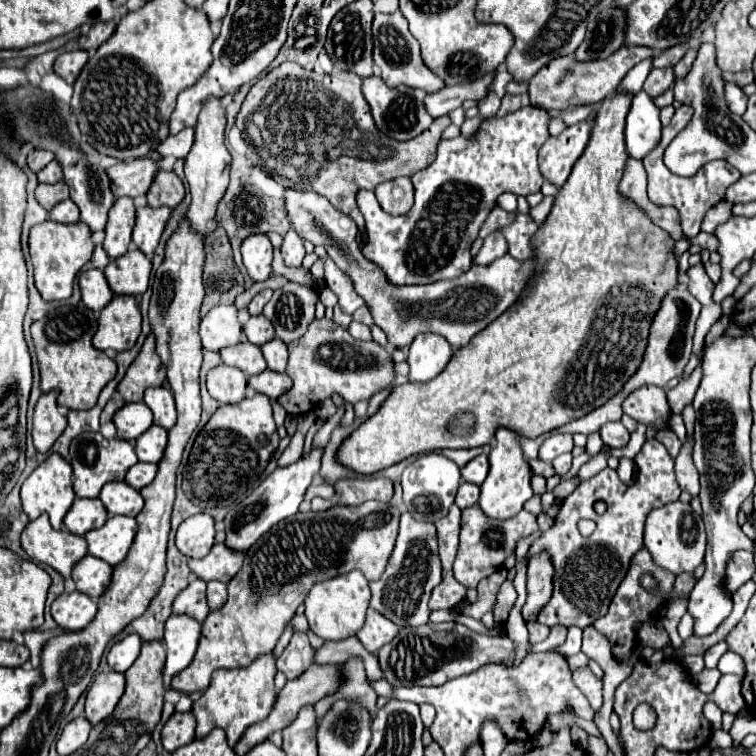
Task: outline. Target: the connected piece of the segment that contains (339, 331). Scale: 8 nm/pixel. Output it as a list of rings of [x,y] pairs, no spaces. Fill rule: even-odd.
[[[322,318],[314,320],[306,334],[288,344],[288,366],[286,374],[292,378],[290,392],[282,394],[278,402],[292,414],[304,414],[316,408],[322,400],[330,398],[332,394],[340,394],[346,402],[360,402],[372,398],[378,390],[386,388],[394,380],[392,362],[382,346],[376,342],[358,342],[354,340],[344,328],[336,326],[332,320]]]

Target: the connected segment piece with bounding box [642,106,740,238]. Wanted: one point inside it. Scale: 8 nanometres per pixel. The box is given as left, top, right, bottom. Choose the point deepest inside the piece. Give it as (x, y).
(694, 196)

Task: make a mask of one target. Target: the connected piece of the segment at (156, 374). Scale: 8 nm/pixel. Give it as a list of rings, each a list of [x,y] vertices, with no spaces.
[[[148,334],[140,354],[126,370],[126,376],[120,380],[116,392],[124,398],[124,402],[140,402],[146,388],[160,386],[164,380],[166,368],[154,350],[154,334]]]

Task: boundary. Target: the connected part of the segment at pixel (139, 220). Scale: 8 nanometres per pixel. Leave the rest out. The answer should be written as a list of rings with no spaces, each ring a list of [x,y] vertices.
[[[150,206],[136,208],[136,226],[132,232],[132,242],[148,258],[152,258],[158,246],[168,216],[170,216],[170,208],[150,208]]]

